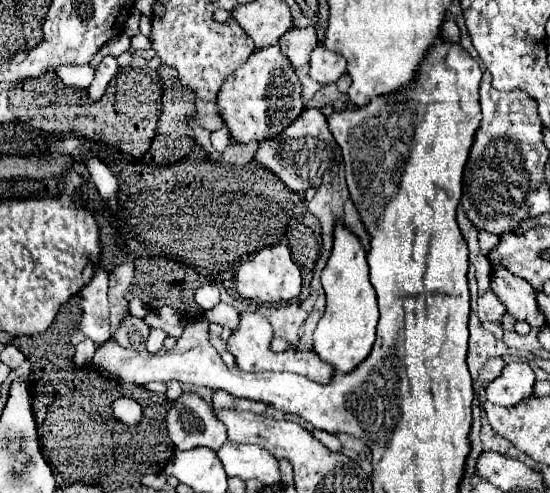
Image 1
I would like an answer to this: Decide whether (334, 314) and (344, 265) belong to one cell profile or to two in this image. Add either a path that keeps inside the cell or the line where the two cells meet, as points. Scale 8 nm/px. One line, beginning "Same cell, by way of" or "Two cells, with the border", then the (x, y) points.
Same cell, by way of (352, 295)

